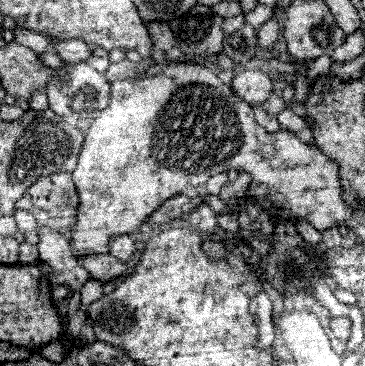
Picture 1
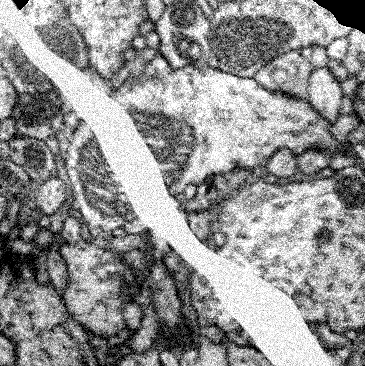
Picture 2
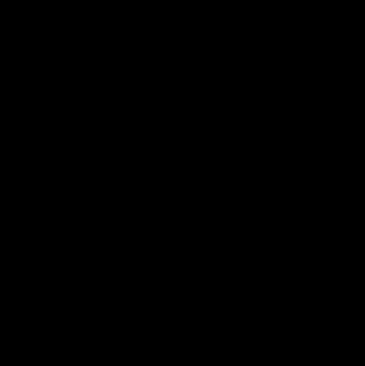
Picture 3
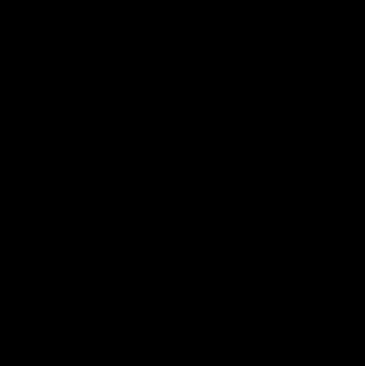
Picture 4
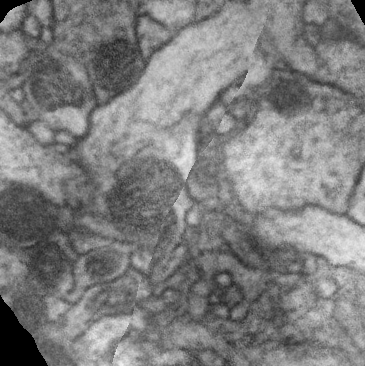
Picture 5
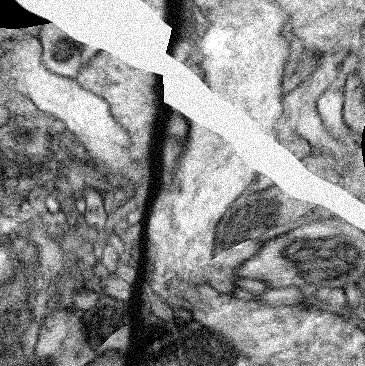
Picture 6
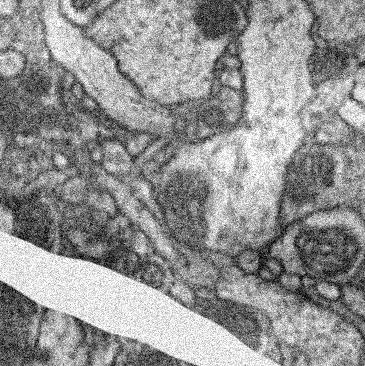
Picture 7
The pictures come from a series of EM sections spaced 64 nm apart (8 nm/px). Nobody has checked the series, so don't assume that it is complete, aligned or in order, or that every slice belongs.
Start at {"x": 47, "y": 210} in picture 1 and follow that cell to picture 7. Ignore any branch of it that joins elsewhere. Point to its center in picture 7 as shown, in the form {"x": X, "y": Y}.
{"x": 336, "y": 133}

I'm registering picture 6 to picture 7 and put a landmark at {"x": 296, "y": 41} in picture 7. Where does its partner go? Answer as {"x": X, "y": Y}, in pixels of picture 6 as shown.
{"x": 263, "y": 45}

